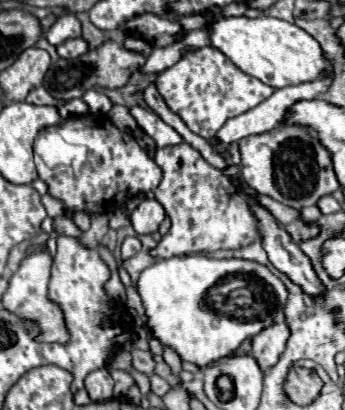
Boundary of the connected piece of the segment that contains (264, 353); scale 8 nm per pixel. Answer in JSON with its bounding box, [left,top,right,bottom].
[250,323,290,371]

